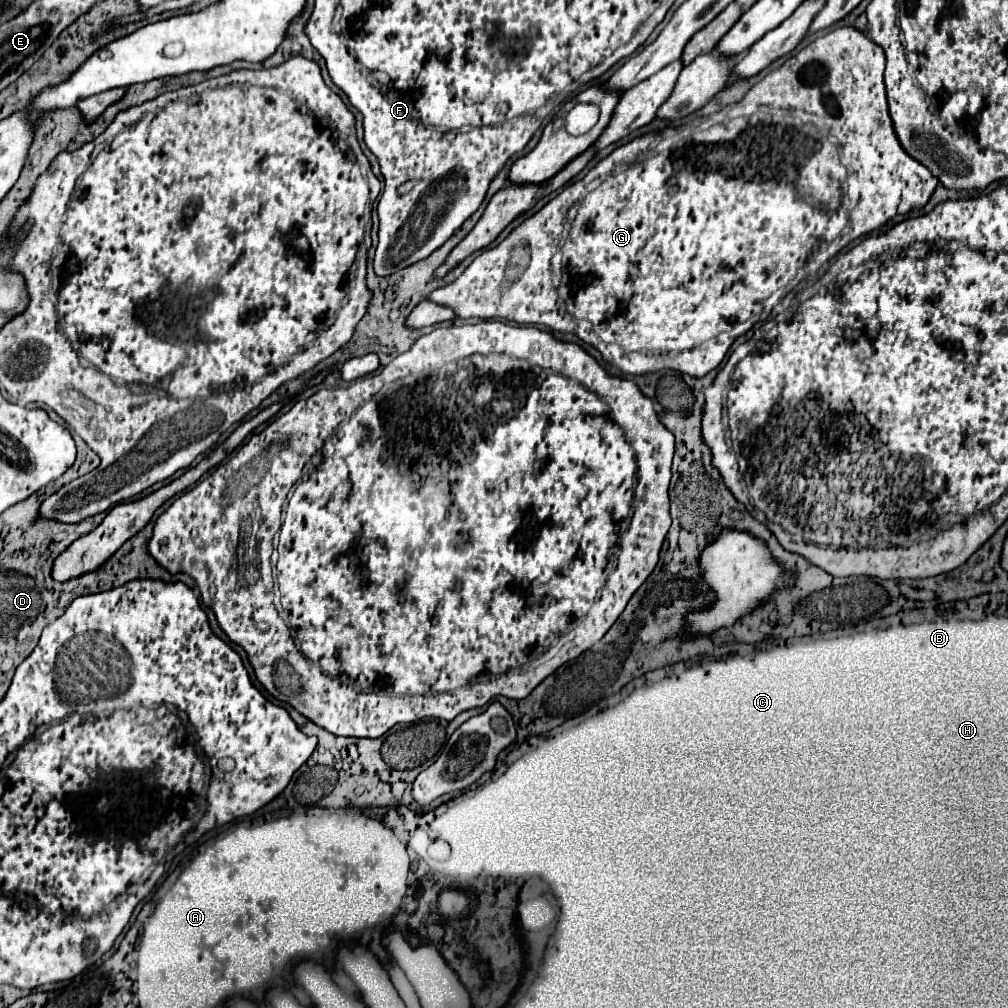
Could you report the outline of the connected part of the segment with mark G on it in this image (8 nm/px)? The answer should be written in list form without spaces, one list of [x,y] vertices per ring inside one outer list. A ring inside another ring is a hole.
[[[839,27],[839,29],[835,29],[835,31],[831,31],[831,33],[827,33],[827,35],[825,35],[825,37],[819,37],[819,39],[815,39],[815,41],[813,41],[813,43],[809,43],[809,45],[807,45],[807,47],[805,47],[805,49],[801,49],[801,51],[799,51],[799,53],[797,53],[797,55],[793,55],[793,57],[791,57],[791,59],[787,59],[787,61],[785,61],[785,63],[783,63],[783,65],[781,65],[781,67],[779,67],[779,69],[775,69],[775,71],[771,71],[771,73],[769,73],[769,75],[767,75],[767,77],[765,77],[765,79],[763,79],[763,81],[761,81],[761,83],[757,83],[757,85],[755,85],[755,87],[753,87],[753,89],[751,89],[751,93],[749,93],[749,95],[747,95],[747,97],[745,97],[745,99],[743,99],[743,103],[739,103],[739,105],[733,105],[733,107],[727,107],[727,111],[729,111],[729,113],[727,113],[727,121],[725,121],[725,119],[721,119],[721,121],[719,121],[719,119],[703,119],[703,121],[699,121],[699,123],[689,123],[689,125],[685,125],[685,127],[679,127],[679,129],[667,129],[667,131],[665,131],[665,133],[663,133],[663,135],[643,135],[643,136],[640,136],[640,137],[638,137],[638,138],[636,138],[636,139],[634,139],[634,140],[632,140],[632,141],[631,141],[631,142],[629,142],[629,143],[627,143],[627,144],[625,144],[625,145],[623,145],[623,146],[620,146],[620,147],[618,147],[618,148],[617,148],[617,149],[615,149],[615,150],[614,150],[614,151],[613,151],[613,152],[612,152],[612,153],[611,153],[611,154],[609,154],[609,155],[608,155],[608,156],[607,156],[607,157],[605,157],[605,158],[604,158],[604,159],[602,159],[602,160],[601,160],[601,161],[599,161],[599,162],[598,162],[598,163],[597,163],[597,164],[596,164],[596,165],[595,165],[595,166],[594,166],[594,167],[593,167],[593,168],[592,168],[592,169],[591,169],[591,170],[590,170],[590,171],[589,171],[589,172],[588,172],[588,173],[587,173],[587,175],[586,175],[586,176],[585,176],[585,177],[584,177],[584,178],[583,178],[583,179],[581,179],[581,180],[579,180],[579,181],[577,181],[577,182],[574,182],[574,183],[573,183],[573,184],[571,184],[571,185],[568,185],[568,186],[566,186],[566,187],[565,187],[565,188],[564,188],[564,189],[563,189],[563,190],[562,190],[562,192],[561,192],[561,193],[560,193],[560,194],[558,194],[558,195],[557,195],[557,197],[555,197],[555,199],[551,199],[551,201],[549,201],[549,203],[547,203],[547,205],[545,205],[545,207],[543,207],[543,209],[541,209],[541,211],[537,211],[537,213],[535,213],[535,215],[533,215],[533,217],[531,217],[531,219],[527,219],[527,221],[525,221],[525,223],[521,223],[521,225],[519,225],[519,227],[517,227],[517,229],[515,229],[515,231],[511,231],[511,235],[509,235],[509,237],[507,237],[507,239],[505,239],[505,241],[501,241],[501,243],[499,243],[499,245],[497,245],[497,247],[495,247],[495,249],[489,249],[489,251],[483,251],[483,253],[481,253],[481,255],[479,255],[479,257],[475,257],[475,259],[473,259],[473,263],[471,263],[471,265],[469,265],[469,267],[467,267],[467,269],[465,269],[465,273],[463,273],[463,275],[461,275],[461,277],[459,277],[459,279],[457,279],[457,281],[455,281],[455,283],[451,283],[451,285],[447,285],[447,287],[441,287],[441,289],[435,289],[435,291],[433,291],[433,293],[431,293],[431,295],[429,295],[429,299],[431,299],[431,301],[433,301],[433,303],[439,303],[439,305],[447,305],[447,307],[451,307],[451,309],[453,309],[453,311],[455,311],[455,313],[457,313],[457,317],[463,317],[463,319],[467,319],[467,317],[479,317],[479,319],[493,319],[493,317],[501,317],[501,319],[507,319],[507,321],[513,321],[513,323],[519,323],[519,325],[547,325],[547,327],[551,327],[551,329],[555,329],[555,331],[567,331],[567,333],[575,333],[575,335],[577,335],[577,337],[578,337],[578,338],[579,338],[579,340],[581,340],[581,341],[583,341],[583,342],[584,342],[584,343],[587,343],[587,344],[590,344],[590,345],[593,345],[593,347],[595,347],[595,348],[596,348],[596,349],[597,349],[597,350],[599,350],[599,351],[600,351],[600,353],[601,353],[601,355],[603,355],[603,357],[605,357],[605,361],[607,361],[607,363],[611,363],[611,365],[615,365],[615,367],[619,367],[619,369],[621,369],[621,371],[623,371],[623,373],[631,373],[631,375],[643,375],[643,373],[651,373],[651,371],[661,371],[661,369],[673,369],[673,371],[681,371],[681,373],[687,373],[687,375],[693,375],[693,377],[703,377],[703,375],[707,375],[707,373],[709,373],[709,371],[713,371],[713,369],[717,369],[717,365],[719,365],[719,363],[721,363],[721,361],[723,361],[723,357],[725,357],[725,353],[727,353],[727,349],[729,349],[729,347],[731,347],[731,343],[734,343],[734,341],[735,341],[735,340],[736,340],[736,339],[737,339],[737,337],[740,337],[740,336],[743,336],[743,335],[745,335],[745,334],[746,334],[746,332],[747,332],[747,331],[749,331],[749,330],[750,330],[750,329],[751,329],[751,328],[752,328],[752,327],[753,327],[753,326],[754,326],[754,325],[755,325],[755,324],[756,324],[756,323],[757,323],[757,322],[759,322],[759,321],[757,321],[757,319],[761,319],[761,317],[759,317],[759,315],[757,315],[757,313],[759,313],[759,311],[761,311],[761,307],[763,307],[763,301],[765,301],[765,299],[767,299],[767,297],[769,297],[769,295],[771,295],[771,293],[773,293],[773,291],[777,291],[777,289],[779,289],[779,287],[785,287],[785,289],[787,289],[787,291],[785,291],[785,295],[786,295],[786,294],[787,294],[787,293],[788,293],[788,292],[789,292],[789,291],[791,291],[791,290],[792,290],[792,289],[794,289],[794,288],[795,288],[795,285],[797,285],[797,283],[801,283],[801,282],[804,282],[804,281],[806,281],[806,280],[807,280],[807,279],[808,279],[808,277],[810,277],[810,276],[814,276],[814,275],[815,275],[815,271],[817,271],[817,269],[820,269],[820,268],[822,268],[822,266],[823,266],[823,265],[825,265],[825,263],[827,263],[827,262],[829,262],[829,261],[830,261],[830,260],[831,260],[831,259],[832,259],[832,258],[833,258],[833,257],[835,257],[835,255],[837,255],[837,253],[839,253],[839,251],[841,251],[841,249],[843,249],[843,247],[845,247],[845,245],[847,245],[847,243],[849,243],[849,241],[853,241],[853,239],[857,239],[857,237],[861,237],[861,235],[865,235],[865,233],[869,233],[869,231],[873,231],[873,229],[879,229],[879,227],[881,227],[881,225],[883,225],[883,223],[887,223],[887,221],[889,221],[889,219],[891,219],[891,217],[895,217],[895,215],[903,215],[903,213],[907,213],[907,211],[911,211],[911,209],[919,209],[919,207],[923,207],[923,205],[925,205],[925,203],[927,203],[927,201],[929,201],[929,197],[931,197],[931,193],[933,193],[933,189],[935,189],[935,187],[937,187],[937,185],[939,185],[939,181],[937,181],[937,179],[935,179],[935,177],[933,177],[933,175],[931,175],[931,173],[929,173],[929,171],[927,171],[927,169],[925,169],[925,167],[923,167],[923,165],[921,165],[921,163],[917,163],[917,161],[915,161],[915,159],[913,159],[913,157],[909,157],[909,155],[907,155],[907,153],[905,153],[905,151],[903,151],[903,149],[901,149],[901,145],[899,145],[899,143],[897,143],[897,137],[895,137],[895,135],[893,135],[893,125],[891,125],[891,119],[889,119],[889,111],[887,111],[887,97],[885,97],[885,85],[883,85],[883,69],[885,69],[885,55],[883,55],[883,51],[881,51],[881,49],[879,49],[879,47],[877,47],[877,45],[875,45],[875,43],[873,43],[873,41],[871,41],[871,39],[869,39],[869,37],[867,37],[867,35],[863,35],[863,33],[861,33],[861,31],[857,31],[857,29],[853,29],[853,27]],[[747,118],[749,118],[749,119],[751,119],[751,118],[752,118],[752,119],[753,119],[753,118],[754,118],[754,119],[757,119],[757,120],[758,120],[758,123],[757,123],[757,127],[755,127],[755,129],[751,129],[751,131],[747,131],[747,135],[741,135],[741,133],[739,133],[739,129],[737,129],[737,127],[743,127],[743,121],[745,121],[745,119],[747,119]],[[665,137],[667,137],[667,139],[669,139],[669,141],[667,141],[667,145],[663,145],[663,147],[657,147],[657,149],[653,149],[653,147],[655,147],[655,145],[657,145],[657,143],[659,143],[659,141],[661,141],[661,139],[665,139]],[[641,151],[649,151],[649,155],[647,155],[647,159],[645,159],[645,161],[643,161],[643,163],[641,163],[641,165],[631,165],[631,167],[629,167],[629,169],[627,169],[627,171],[625,171],[625,173],[621,173],[621,175],[617,175],[617,177],[613,177],[613,175],[611,175],[611,174],[612,174],[612,173],[613,173],[613,172],[614,172],[614,171],[615,171],[615,169],[616,169],[616,164],[619,164],[619,163],[620,163],[620,164],[623,164],[623,163],[624,163],[624,164],[625,164],[625,165],[629,165],[629,164],[631,164],[631,163],[633,163],[633,162],[641,162],[641,161],[642,161],[642,160],[643,160],[643,159],[641,159]],[[595,179],[600,179],[600,181],[601,181],[601,182],[602,182],[602,181],[604,181],[604,180],[605,180],[605,183],[599,183],[599,185],[597,185],[597,189],[595,189],[595,191],[591,191],[591,193],[587,193],[587,192],[588,192],[588,187],[587,187],[587,186],[588,186],[588,185],[589,185],[589,183],[591,183],[591,181],[593,181],[593,180],[595,180]],[[849,198],[855,198],[855,202],[856,202],[856,204],[855,204],[855,207],[854,207],[854,208],[853,208],[853,211],[851,211],[851,215],[849,215],[849,225],[847,225],[847,209],[845,209],[845,207],[847,207],[847,203],[849,203]],[[583,199],[585,199],[585,203],[583,203],[583,207],[581,207],[581,209],[579,209],[579,215],[577,215],[577,217],[575,217],[575,219],[573,219],[573,229],[571,229],[571,233],[569,233],[569,239],[567,239],[567,243],[565,243],[565,247],[563,247],[563,261],[565,261],[565,267],[563,267],[563,269],[565,269],[565,273],[563,273],[563,275],[567,275],[567,277],[563,277],[563,279],[561,279],[561,285],[559,285],[559,295],[557,295],[557,287],[555,287],[555,285],[553,285],[553,275],[551,275],[551,257],[553,257],[553,255],[555,255],[555,251],[557,251],[557,243],[559,243],[559,239],[561,239],[561,231],[563,231],[563,225],[565,225],[565,221],[567,221],[567,219],[569,219],[569,217],[573,217],[573,215],[575,215],[575,211],[577,211],[577,205],[579,205],[579,203],[581,203],[581,201],[583,201]],[[845,225],[847,225],[847,227],[849,227],[849,231],[847,231],[847,233],[845,233],[845,235],[843,235],[843,237],[839,237],[839,235],[841,235],[841,231],[843,231],[843,229],[845,229]],[[835,237],[839,237],[839,239],[837,239],[837,243],[835,243],[835,245],[831,245],[831,247],[827,247],[827,249],[825,249],[825,250],[823,250],[823,249],[821,249],[821,248],[820,248],[820,249],[818,249],[818,250],[816,250],[816,251],[814,251],[814,252],[813,252],[813,249],[815,249],[815,247],[821,247],[821,245],[827,245],[827,243],[829,243],[829,241],[833,241],[833,239],[835,239]],[[561,297],[563,297],[563,299],[565,299],[565,301],[567,301],[567,307],[569,307],[569,311],[561,311]]]

